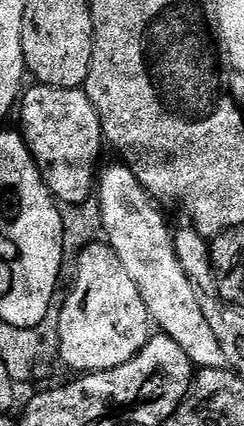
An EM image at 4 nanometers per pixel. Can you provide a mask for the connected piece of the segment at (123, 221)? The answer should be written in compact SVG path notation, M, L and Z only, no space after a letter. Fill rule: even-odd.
M122 163L103 168L98 177L96 201L101 209L105 242L118 255L126 275L138 287L149 318L158 323L157 328L161 332L182 347L193 366L200 369L225 368L222 347L218 347L218 339L214 339L214 331L210 331L210 323L202 312L196 290L178 263L171 228L168 229L160 213L162 211L155 207L133 172Z

